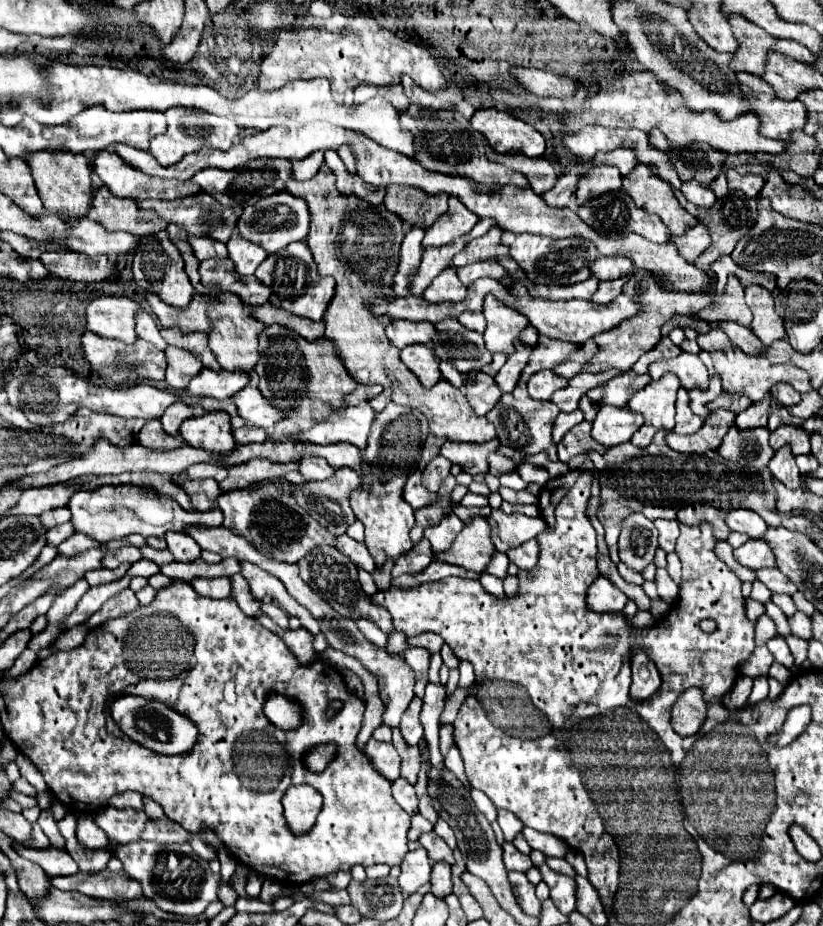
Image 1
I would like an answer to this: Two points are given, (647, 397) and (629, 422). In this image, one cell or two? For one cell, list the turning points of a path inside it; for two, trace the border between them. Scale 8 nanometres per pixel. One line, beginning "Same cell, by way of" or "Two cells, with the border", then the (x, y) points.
Two cells, with the border (628, 408), (628, 410), (634, 411), (635, 413), (640, 413), (644, 417), (643, 426), (631, 437), (630, 442)

